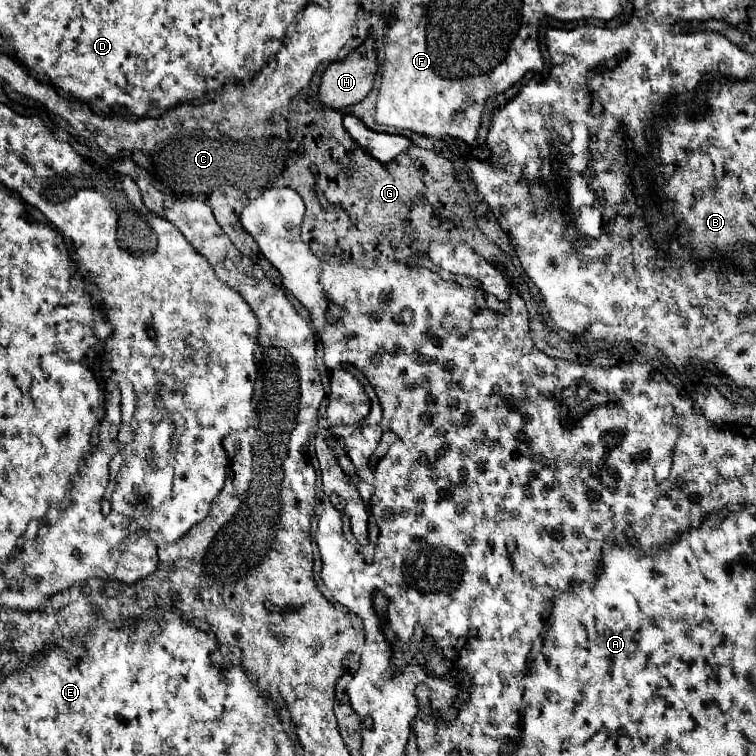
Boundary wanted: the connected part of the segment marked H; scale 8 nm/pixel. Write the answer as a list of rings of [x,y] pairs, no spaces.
[[[368,37],[358,49],[354,49],[344,61],[336,61],[332,63],[324,75],[322,75],[322,83],[320,83],[320,103],[328,105],[332,109],[346,109],[358,101],[362,101],[368,91],[372,89],[374,83],[374,75],[378,69],[378,61],[376,61],[376,39]]]

